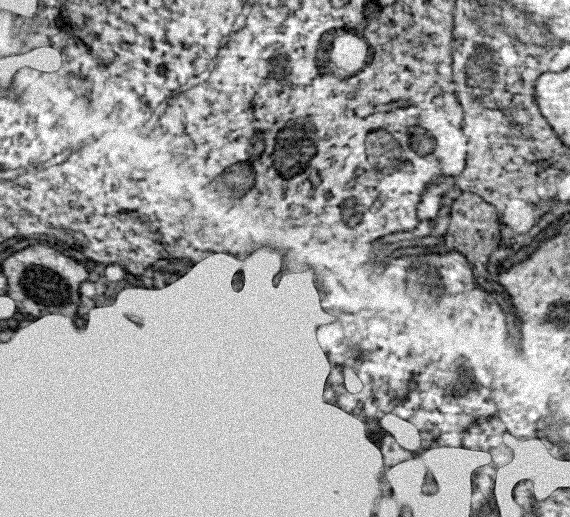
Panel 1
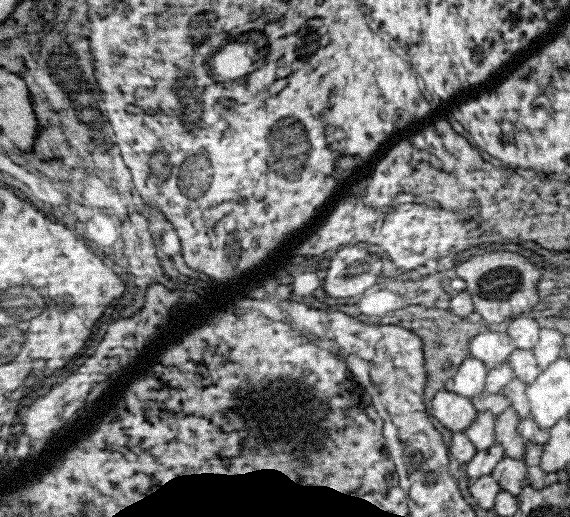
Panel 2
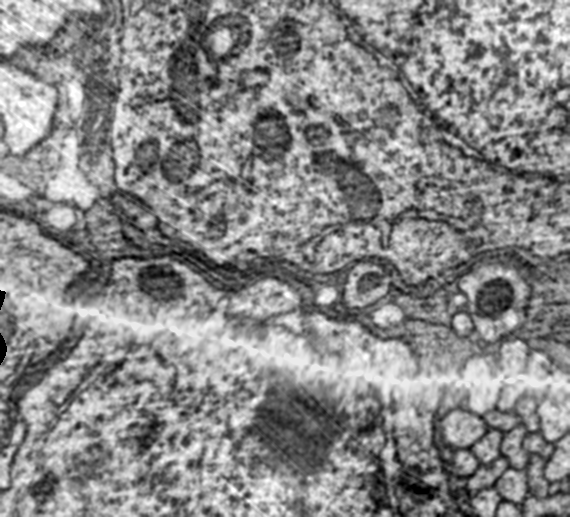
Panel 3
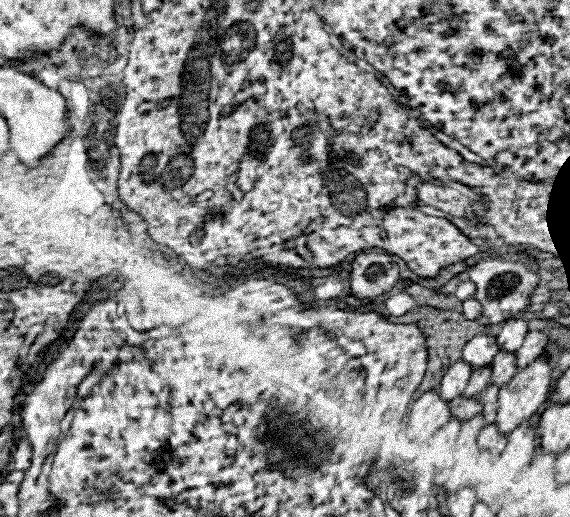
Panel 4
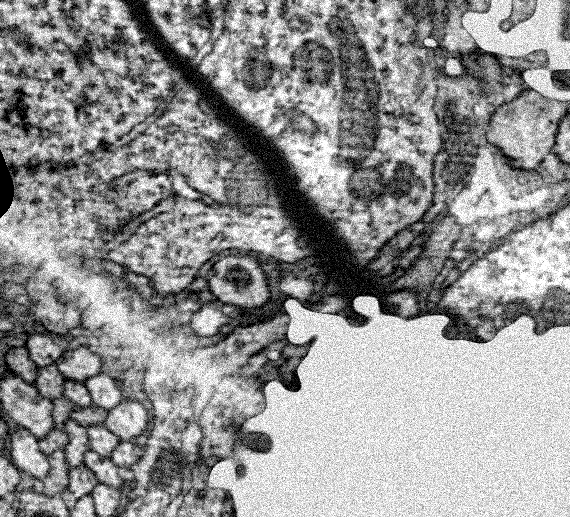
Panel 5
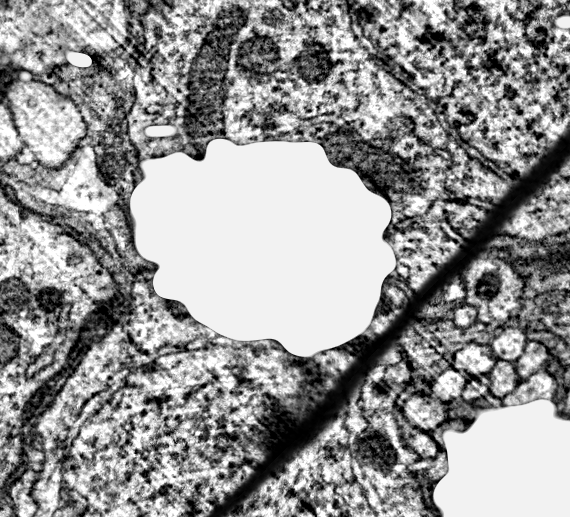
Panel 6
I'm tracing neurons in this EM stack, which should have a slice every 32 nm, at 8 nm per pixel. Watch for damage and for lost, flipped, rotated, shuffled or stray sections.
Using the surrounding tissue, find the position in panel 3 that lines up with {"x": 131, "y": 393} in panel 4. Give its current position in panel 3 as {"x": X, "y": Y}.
{"x": 132, "y": 385}

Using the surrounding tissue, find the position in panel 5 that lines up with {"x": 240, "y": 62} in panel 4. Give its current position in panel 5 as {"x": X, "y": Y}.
{"x": 310, "y": 84}

